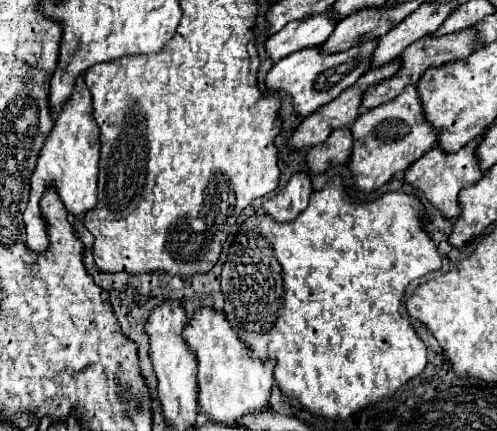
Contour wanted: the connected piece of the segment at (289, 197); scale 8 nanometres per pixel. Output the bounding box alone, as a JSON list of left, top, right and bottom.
[264,174,312,222]

